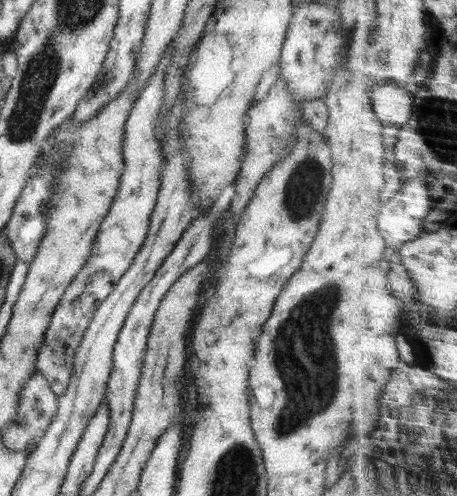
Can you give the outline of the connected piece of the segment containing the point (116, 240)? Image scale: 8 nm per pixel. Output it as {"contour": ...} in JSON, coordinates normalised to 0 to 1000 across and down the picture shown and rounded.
{"contour":[[[381,83],[363,97],[341,141],[324,157],[311,185],[295,200],[274,252],[271,345],[267,345],[258,391],[249,397],[252,405],[232,440],[214,458],[197,520],[188,524],[179,542],[136,593],[83,706],[79,746],[96,758],[109,784],[125,798],[140,794],[153,772],[166,704],[208,629],[217,615],[239,599],[267,554],[280,546],[322,478],[330,435],[352,381],[352,345],[361,331],[352,292],[346,290],[341,260],[346,260],[346,232],[350,232],[359,196],[363,196],[363,181],[359,181],[363,147],[368,147],[368,135],[376,131],[376,115],[381,115],[376,91],[381,91]]]}

